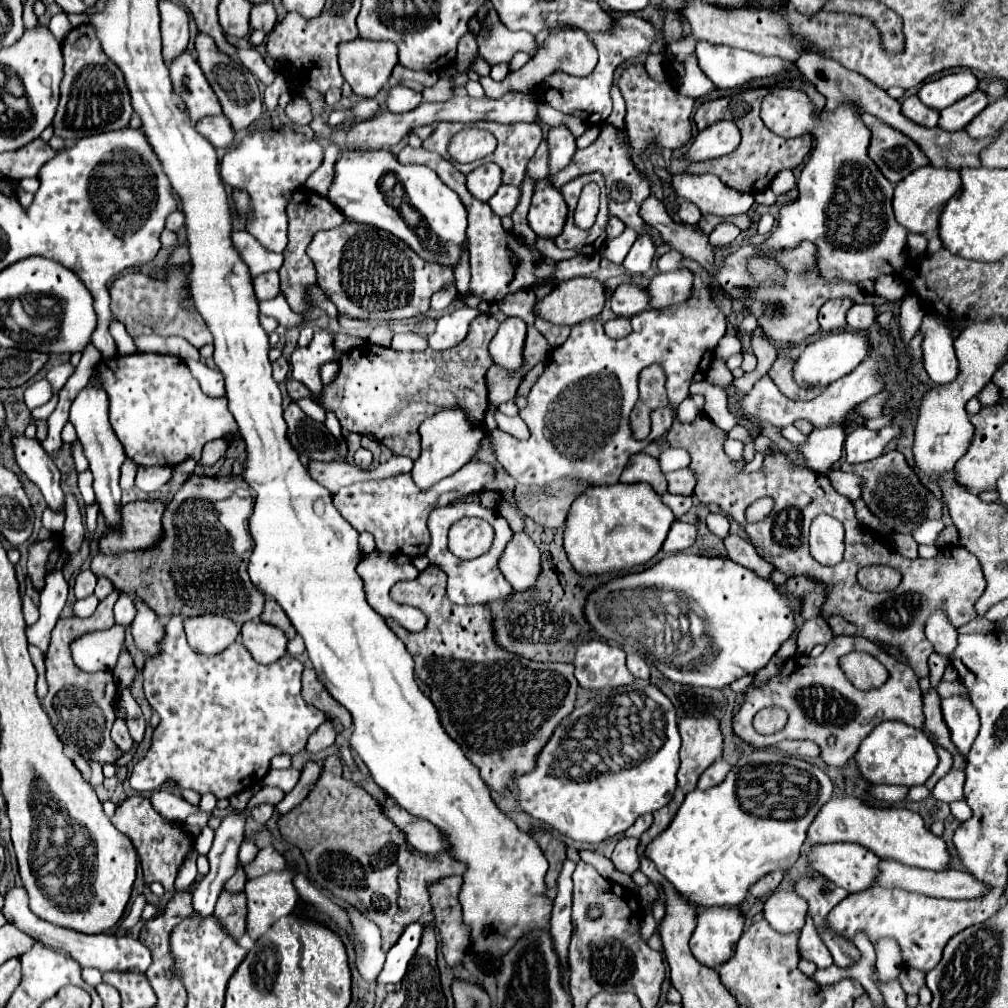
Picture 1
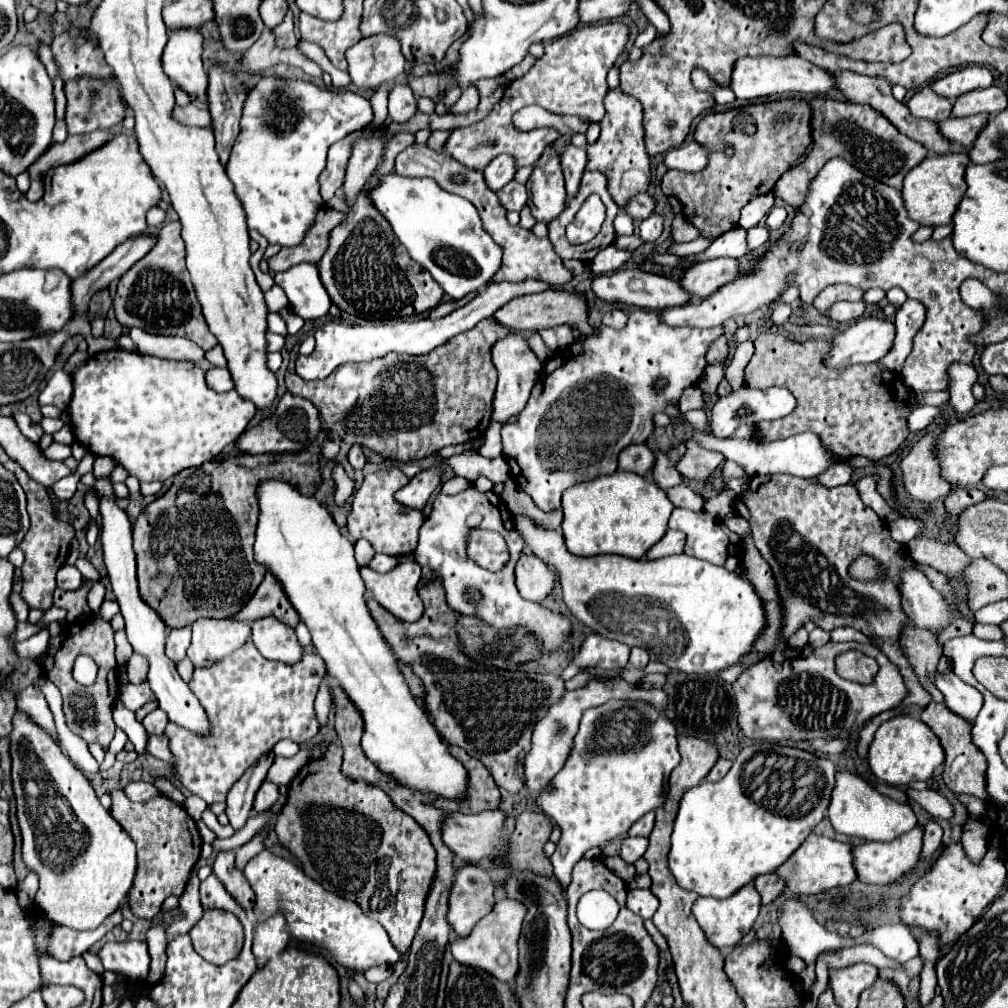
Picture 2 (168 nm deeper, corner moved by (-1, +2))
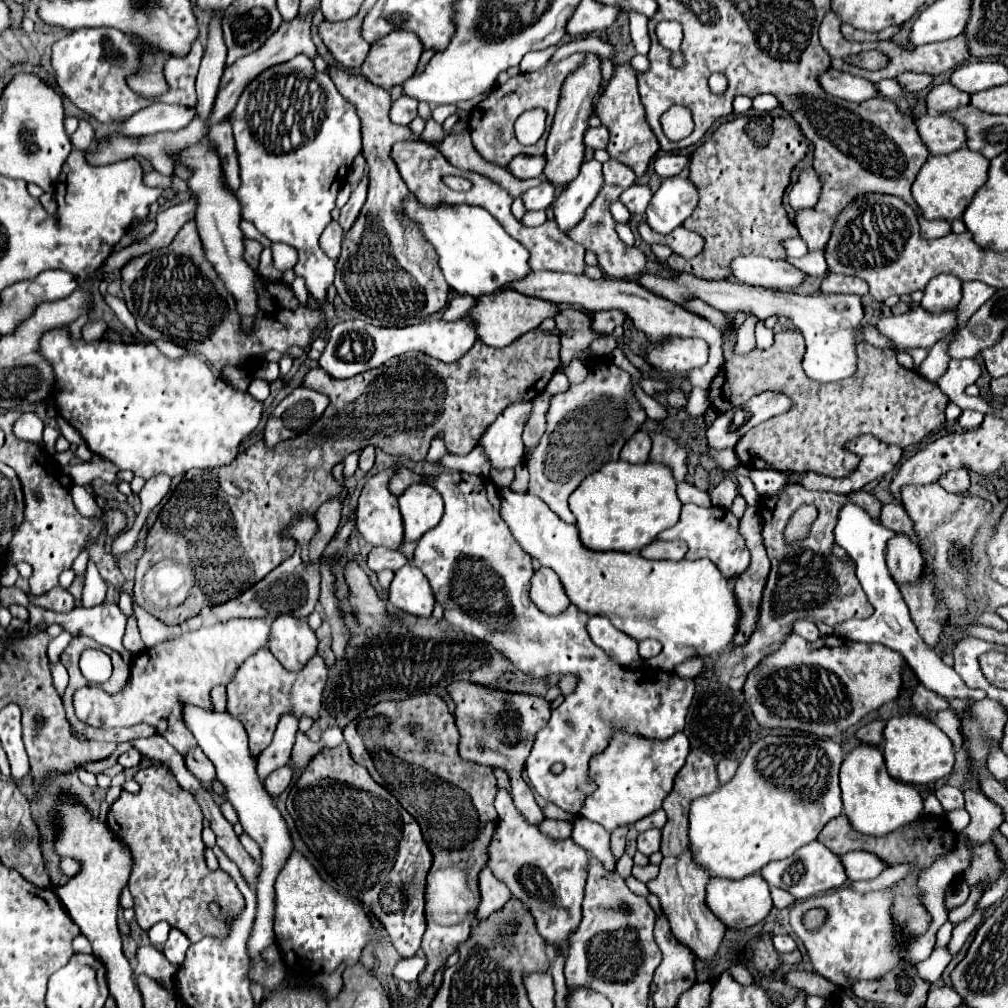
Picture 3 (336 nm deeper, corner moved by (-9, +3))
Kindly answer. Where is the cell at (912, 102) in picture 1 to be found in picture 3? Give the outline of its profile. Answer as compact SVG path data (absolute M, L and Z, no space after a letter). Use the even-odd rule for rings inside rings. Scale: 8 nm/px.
M944 82L940 86L934 86L928 94L928 108L934 112L950 112L954 108L970 104L970 94L954 88L954 84Z

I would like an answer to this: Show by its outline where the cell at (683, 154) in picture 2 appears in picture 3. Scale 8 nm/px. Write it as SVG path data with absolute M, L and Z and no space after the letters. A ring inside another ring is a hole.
M662 154L654 162L654 172L662 178L678 176L684 170L686 162L688 162L688 158L682 156L682 154Z

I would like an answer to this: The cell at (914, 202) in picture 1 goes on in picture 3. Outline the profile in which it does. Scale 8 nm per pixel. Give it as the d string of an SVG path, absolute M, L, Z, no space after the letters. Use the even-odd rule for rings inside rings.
M960 148L950 154L942 156L930 156L930 160L922 166L916 182L912 184L912 196L922 210L922 216L926 220L956 220L964 214L966 206L974 198L980 186L988 180L988 166L990 160L986 160L980 152L972 152L968 148Z

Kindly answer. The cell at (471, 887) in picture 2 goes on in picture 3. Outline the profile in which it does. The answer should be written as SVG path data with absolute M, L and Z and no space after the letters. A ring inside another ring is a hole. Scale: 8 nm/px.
M484 868L480 872L480 894L482 894L482 902L478 906L478 918L488 918L492 912L500 910L508 900L510 900L510 890L506 888L506 884L502 884L502 880L498 880L490 868Z

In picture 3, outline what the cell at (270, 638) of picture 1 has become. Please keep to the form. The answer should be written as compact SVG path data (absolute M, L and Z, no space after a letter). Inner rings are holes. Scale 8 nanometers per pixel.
M278 616L272 622L270 652L280 660L280 664L290 672L300 672L306 662L316 654L316 634L310 630L306 618Z

